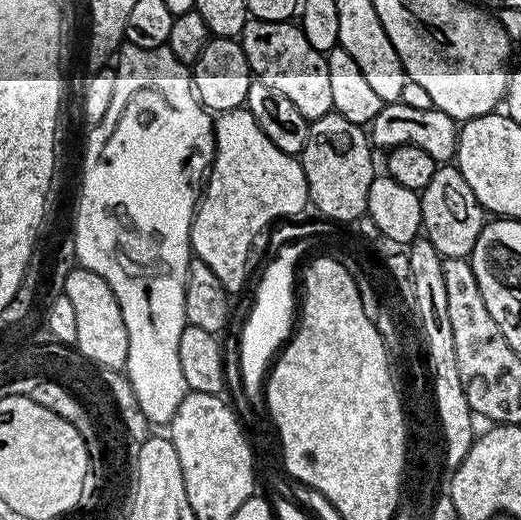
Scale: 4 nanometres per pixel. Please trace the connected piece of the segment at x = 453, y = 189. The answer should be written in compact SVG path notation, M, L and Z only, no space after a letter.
M439 165L433 173L432 180L421 191L422 234L435 246L437 253L444 259L466 259L470 256L473 245L485 222L482 205L473 197L465 177L461 177L458 167Z

